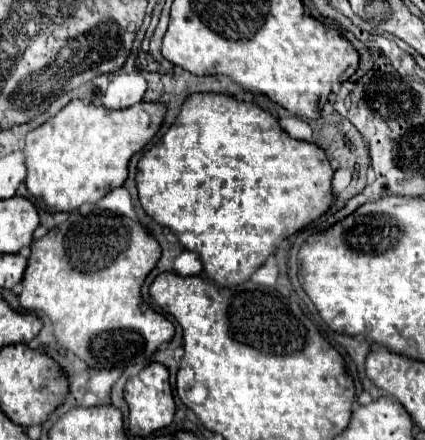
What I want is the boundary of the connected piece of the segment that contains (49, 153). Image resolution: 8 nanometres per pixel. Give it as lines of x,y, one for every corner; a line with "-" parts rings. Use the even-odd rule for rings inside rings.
71,100
57,116
31,130
25,136
25,166
27,166
27,190
29,194
45,206
43,210
49,214
55,212
73,212
81,204
95,204
111,190
123,186
127,180
127,164
129,158
139,152
159,130
165,116
165,106
153,102
139,102
127,110
107,110
103,106
83,104
81,100

